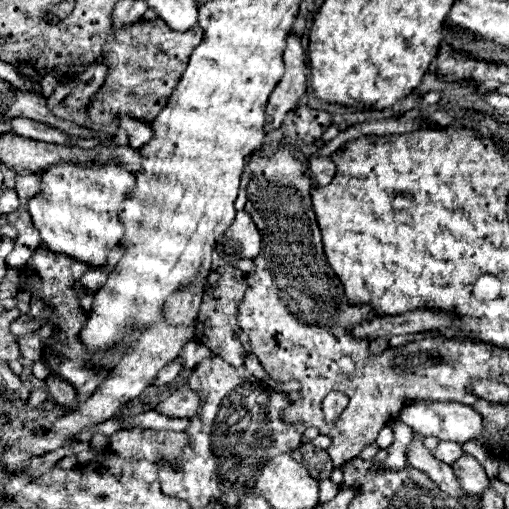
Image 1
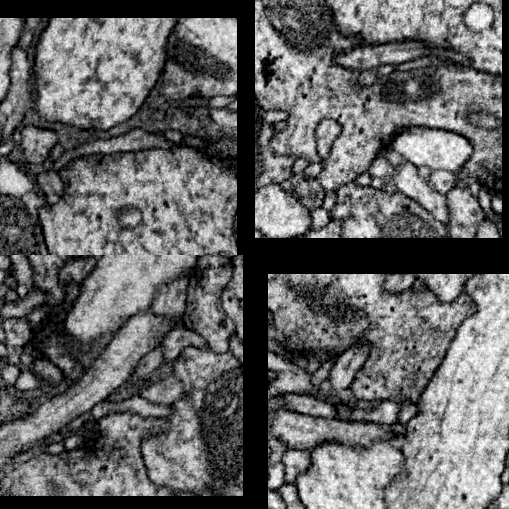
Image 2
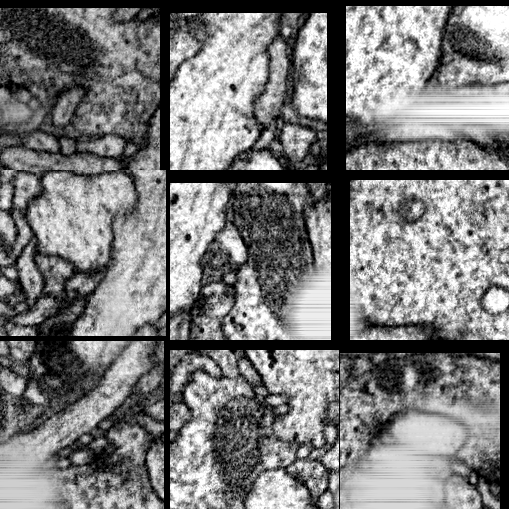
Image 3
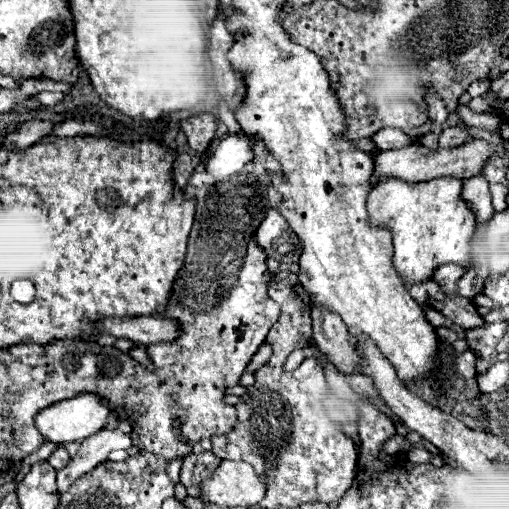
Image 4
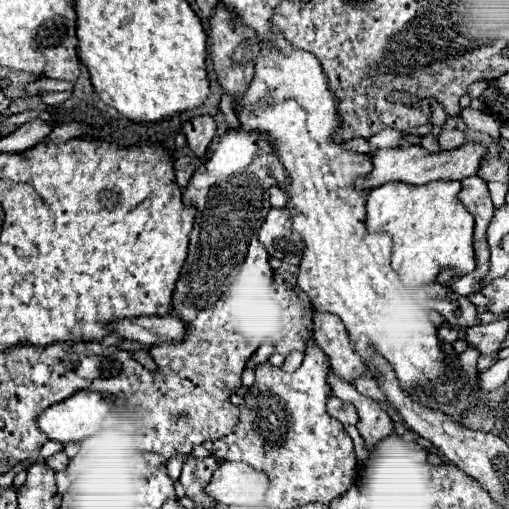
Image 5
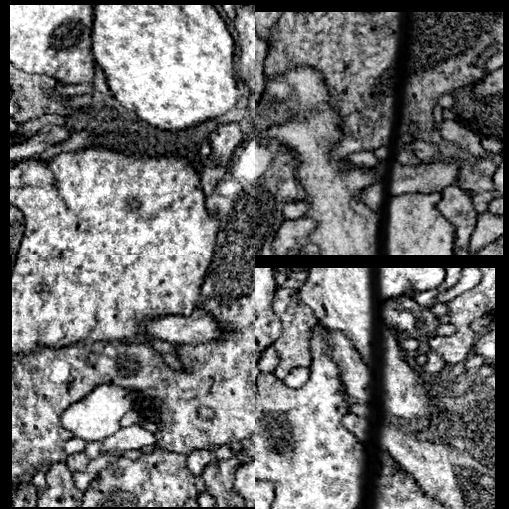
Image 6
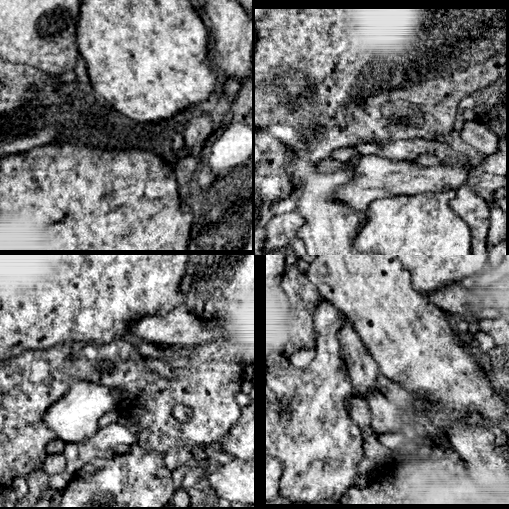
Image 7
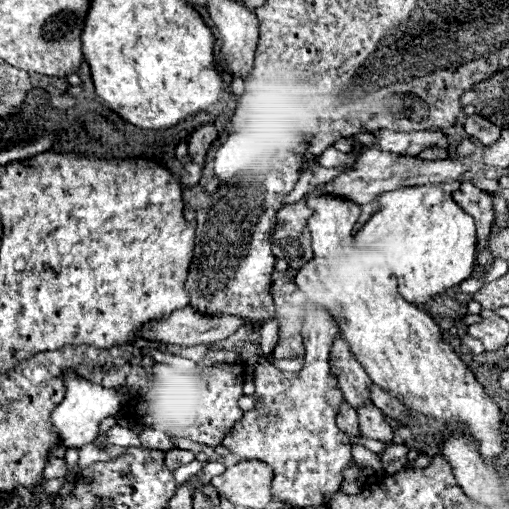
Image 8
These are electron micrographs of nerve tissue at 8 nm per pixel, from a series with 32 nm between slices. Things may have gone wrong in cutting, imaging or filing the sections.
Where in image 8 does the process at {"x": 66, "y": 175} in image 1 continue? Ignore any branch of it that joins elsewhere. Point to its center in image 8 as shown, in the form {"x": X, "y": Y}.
{"x": 430, "y": 243}

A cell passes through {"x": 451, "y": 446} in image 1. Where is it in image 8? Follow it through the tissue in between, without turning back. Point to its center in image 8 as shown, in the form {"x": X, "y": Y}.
{"x": 55, "y": 468}

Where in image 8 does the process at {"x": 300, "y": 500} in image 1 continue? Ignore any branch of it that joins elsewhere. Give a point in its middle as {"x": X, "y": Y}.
{"x": 249, "y": 484}

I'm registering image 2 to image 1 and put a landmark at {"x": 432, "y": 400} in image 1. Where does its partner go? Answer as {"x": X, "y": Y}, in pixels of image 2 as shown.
{"x": 425, "y": 128}

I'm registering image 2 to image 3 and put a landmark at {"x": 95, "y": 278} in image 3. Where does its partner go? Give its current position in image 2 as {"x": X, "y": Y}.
{"x": 87, "y": 268}

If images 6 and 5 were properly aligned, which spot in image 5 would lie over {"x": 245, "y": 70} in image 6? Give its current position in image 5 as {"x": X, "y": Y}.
{"x": 220, "y": 65}

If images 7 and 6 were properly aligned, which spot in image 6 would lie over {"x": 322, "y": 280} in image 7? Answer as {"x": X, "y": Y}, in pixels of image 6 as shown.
{"x": 316, "y": 300}

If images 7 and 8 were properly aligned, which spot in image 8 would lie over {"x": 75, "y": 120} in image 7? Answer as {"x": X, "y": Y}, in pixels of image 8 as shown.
{"x": 78, "y": 125}

